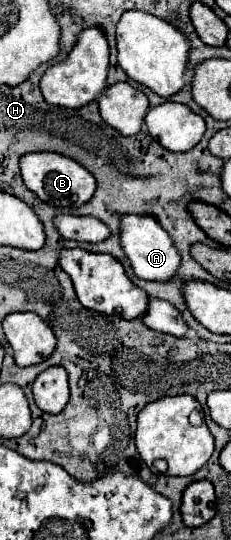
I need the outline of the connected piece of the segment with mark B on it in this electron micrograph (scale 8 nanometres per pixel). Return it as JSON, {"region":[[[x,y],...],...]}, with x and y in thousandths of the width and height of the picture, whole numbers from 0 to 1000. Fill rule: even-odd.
{"region":[[[160,281],[160,285],[117,285],[91,293],[91,326],[117,348],[177,367],[186,374],[247,381],[247,385],[342,385],[394,370],[394,363],[420,352],[411,326],[377,319],[351,304],[325,296],[238,285],[238,281]]]}

